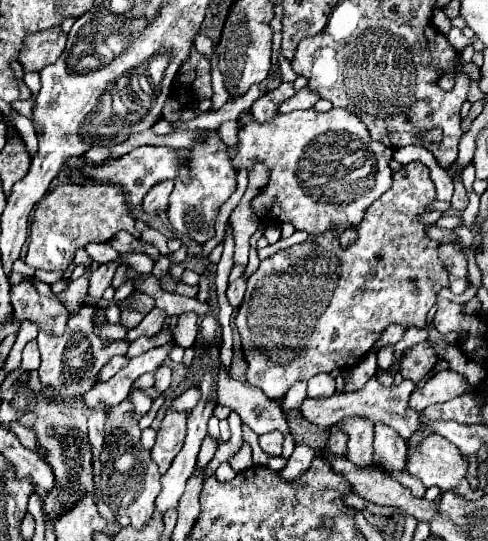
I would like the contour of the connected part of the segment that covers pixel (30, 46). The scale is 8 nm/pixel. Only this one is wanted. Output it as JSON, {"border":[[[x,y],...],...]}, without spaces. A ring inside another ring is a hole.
{"border":[[[58,28],[36,32],[24,40],[24,46],[20,50],[20,64],[26,72],[38,72],[46,64],[56,62],[56,58],[64,52],[66,46],[66,34]]]}

